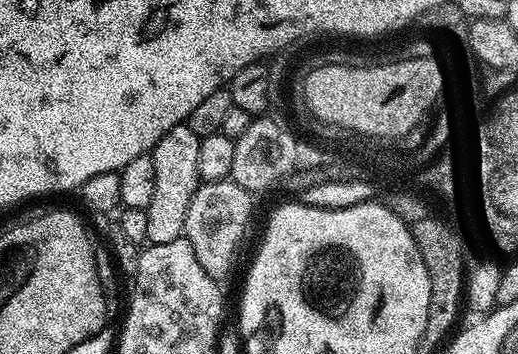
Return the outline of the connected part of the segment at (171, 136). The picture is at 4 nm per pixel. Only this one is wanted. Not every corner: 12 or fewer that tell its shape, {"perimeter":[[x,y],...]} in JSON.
{"perimeter":[[185,124],[150,154],[156,192],[145,210],[146,242],[183,237],[198,191],[200,144]]}

